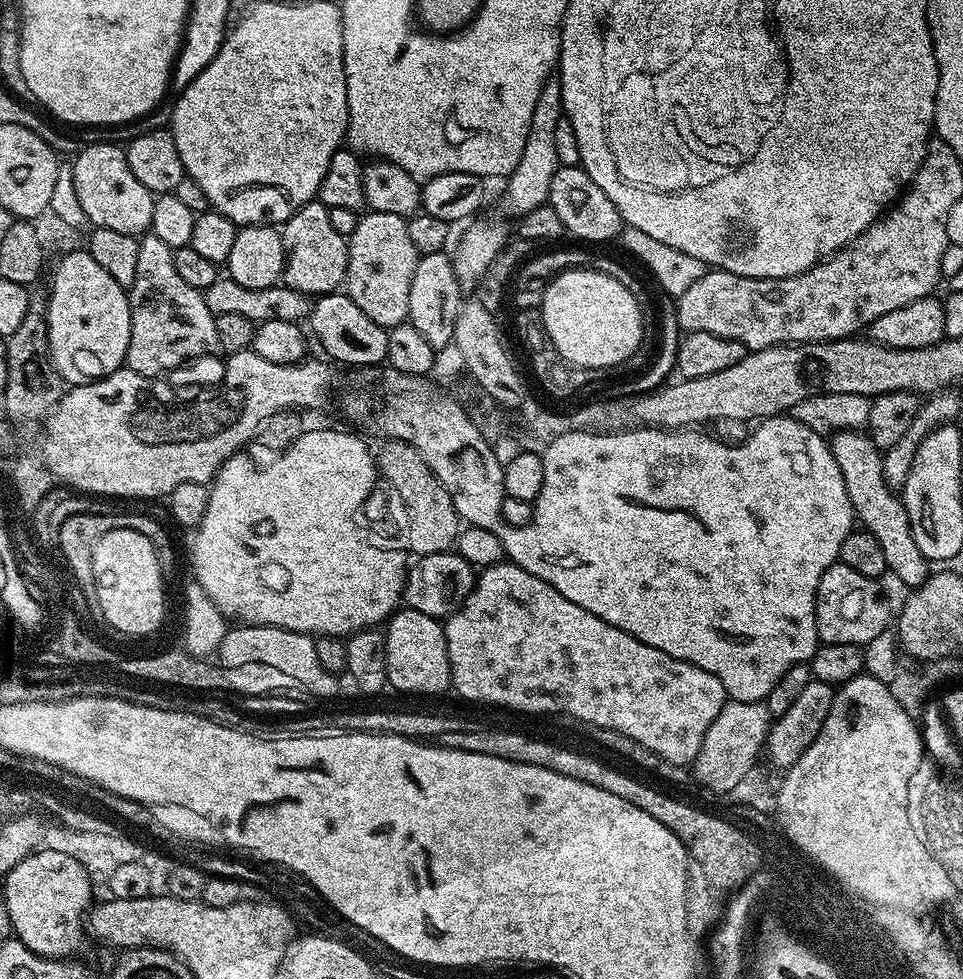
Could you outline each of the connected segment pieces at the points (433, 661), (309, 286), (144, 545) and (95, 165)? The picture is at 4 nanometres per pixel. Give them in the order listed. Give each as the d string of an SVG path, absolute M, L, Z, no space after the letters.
M404 606L392 613L386 621L384 632L384 645L386 646L386 670L388 683L400 692L417 692L420 696L436 696L439 692L449 691L452 688L452 671L450 658L446 650L444 625L437 617L422 614L422 610Z
M319 202L302 206L282 225L284 237L283 283L303 296L315 298L337 291L348 269L348 242L330 222L329 208Z
M115 528L97 539L92 551L92 583L94 597L109 629L128 636L148 636L164 620L164 579L160 554L154 540L143 536L140 528Z
M119 143L84 144L71 161L75 193L92 228L118 230L140 238L151 229L156 196L134 178L128 153Z

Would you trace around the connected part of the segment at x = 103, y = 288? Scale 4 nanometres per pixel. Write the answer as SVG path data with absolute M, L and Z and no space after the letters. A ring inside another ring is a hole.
M87 250L63 253L52 276L48 294L49 354L64 382L75 386L101 380L125 367L130 346L129 293Z

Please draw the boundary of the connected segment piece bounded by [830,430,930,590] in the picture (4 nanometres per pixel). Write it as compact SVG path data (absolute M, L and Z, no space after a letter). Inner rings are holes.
M860 430L831 433L830 443L834 462L838 462L838 470L842 470L842 482L846 486L855 519L864 523L861 524L863 531L878 538L888 572L896 575L905 584L905 589L919 588L928 580L930 561L922 554L922 550L918 550L918 542L914 542L903 499L889 486L882 474L881 449L876 448L872 439Z

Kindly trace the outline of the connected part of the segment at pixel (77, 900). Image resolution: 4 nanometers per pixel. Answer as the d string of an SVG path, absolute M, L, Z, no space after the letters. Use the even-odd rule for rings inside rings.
M41 847L22 858L22 862L2 878L15 939L39 956L68 958L76 954L72 952L78 951L86 941L86 917L94 904L92 887L92 877L82 862L70 858L70 854Z

